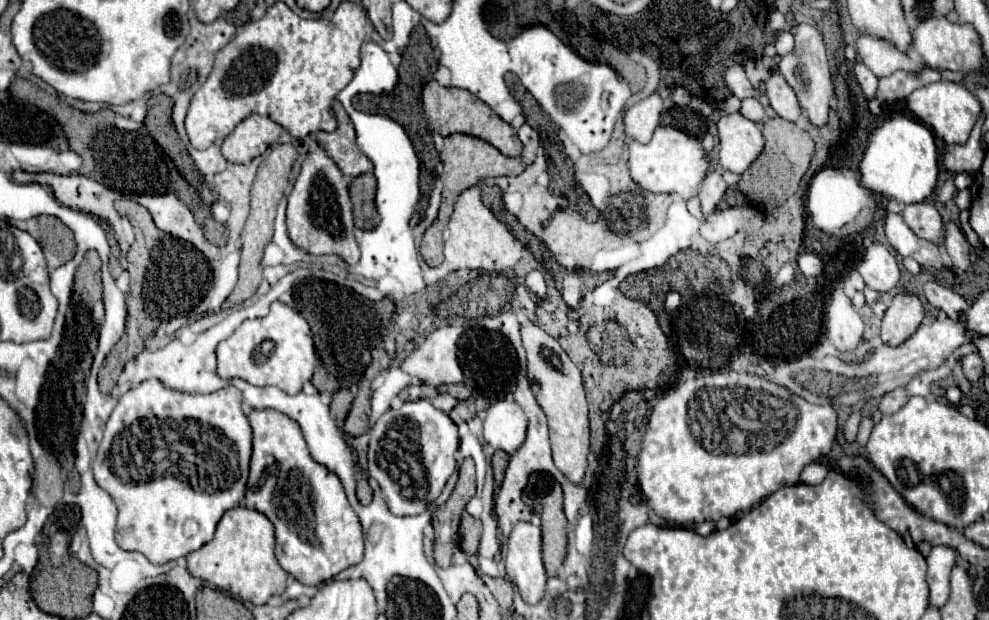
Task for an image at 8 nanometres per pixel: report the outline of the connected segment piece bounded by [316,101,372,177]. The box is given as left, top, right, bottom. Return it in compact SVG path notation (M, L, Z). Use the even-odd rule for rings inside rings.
M338 101L334 103L334 113L338 119L338 129L332 133L324 133L324 131L316 133L318 145L334 159L340 171L348 177L358 177L362 173L372 171L372 161L356 147L352 121L348 119L348 113Z

